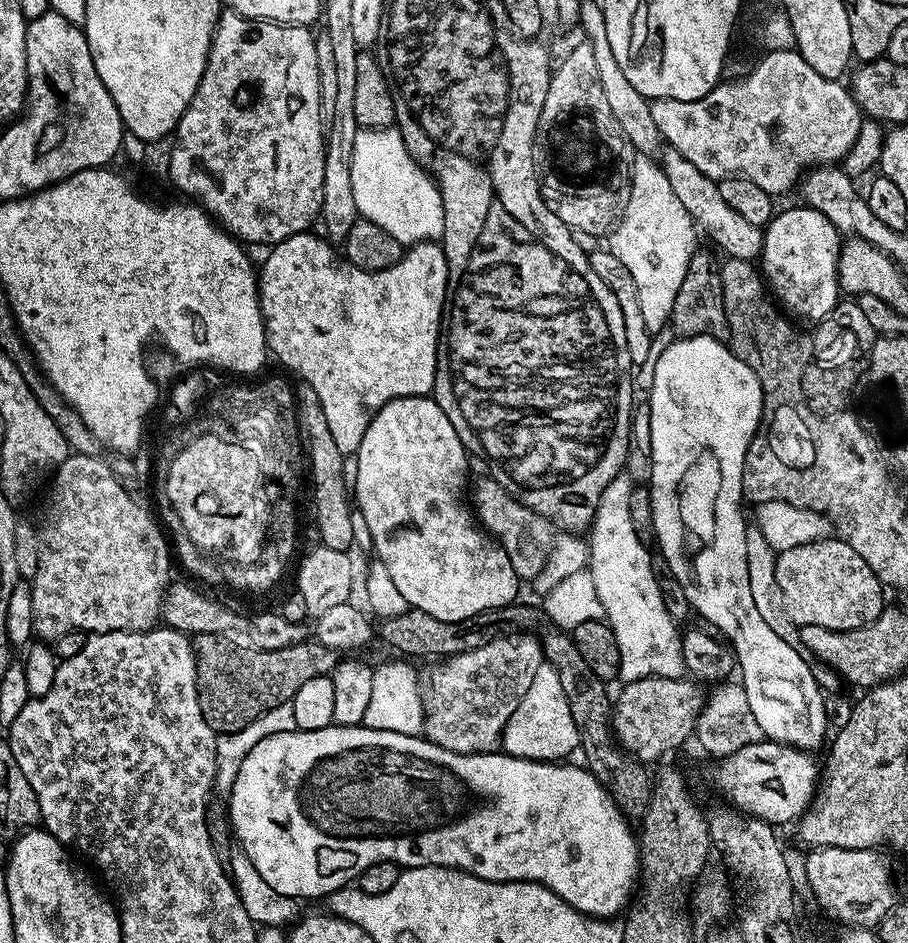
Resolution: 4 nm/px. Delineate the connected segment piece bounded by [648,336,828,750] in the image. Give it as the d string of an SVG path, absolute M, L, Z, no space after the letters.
M685 336L673 339L673 344L669 348L664 348L655 357L656 365L652 368L652 389L648 392L648 448L652 451L652 484L650 491L652 494L652 513L654 514L654 540L657 540L658 550L665 556L669 563L669 570L678 578L686 592L695 615L700 615L702 619L709 620L713 624L711 627L730 645L736 653L736 663L738 665L739 683L743 685L746 692L747 701L750 702L750 710L753 711L754 718L757 719L763 735L767 739L775 740L777 744L783 744L789 748L799 748L801 750L813 750L824 740L824 735L828 732L828 712L824 709L825 693L821 691L815 682L812 673L813 665L798 658L795 650L786 646L770 626L766 626L766 621L758 615L758 609L754 606L754 598L750 595L750 574L748 573L748 563L746 562L746 530L749 525L744 521L744 487L742 486L742 474L744 473L744 463L746 462L746 450L750 442L756 437L756 432L760 428L760 415L764 413L764 391L760 385L760 380L756 372L744 360L740 359L727 343L715 340L712 336Z

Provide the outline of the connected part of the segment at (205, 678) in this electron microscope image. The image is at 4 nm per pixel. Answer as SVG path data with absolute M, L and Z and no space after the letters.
M202 634L192 640L192 649L196 652L198 706L217 734L242 730L279 704L291 702L310 678L329 675L338 663L337 653L319 642L255 652L253 648L234 648L214 634Z

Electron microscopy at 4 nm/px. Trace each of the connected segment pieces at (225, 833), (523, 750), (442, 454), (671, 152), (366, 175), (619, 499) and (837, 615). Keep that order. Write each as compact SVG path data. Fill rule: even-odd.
M213 803L204 821L206 830L210 834L210 842L216 851L216 857L226 866L232 883L236 885L236 892L240 895L242 906L246 906L251 916L254 918L264 916L263 923L268 926L284 926L284 923L287 925L295 921L301 915L300 908L296 905L299 903L293 897L278 894L278 890L274 890L274 886L269 886L266 878L262 878L262 874L254 870L254 862L248 857L247 851L241 848L239 843L234 842L234 820L233 817L228 817L227 810L222 805Z
M545 662L538 666L530 690L522 698L518 710L510 718L507 728L502 733L502 748L507 755L517 756L523 760L543 760L560 762L573 751L577 751L579 736L575 732L574 719L570 716L570 706L562 692L561 683L554 666Z
M431 395L403 396L386 402L365 430L354 460L354 504L359 519L362 524L364 519L368 527L375 559L386 566L409 609L425 611L443 622L462 622L504 608L517 599L516 591L522 587L522 581L514 566L510 566L506 550L502 550L498 541L481 527L469 501L468 504L464 501L470 453L458 438L450 418L446 418Z
M665 147L662 152L662 167L666 178L670 178L670 186L682 206L686 206L686 214L690 214L693 224L701 233L704 232L721 248L725 257L733 260L755 261L764 251L764 233L758 226L750 226L744 218L739 217L722 199L719 183L711 180L706 174L691 165L690 161L682 158L678 150Z
M360 128L354 138L354 158L350 166L350 182L354 182L354 202L361 217L376 223L403 246L421 244L424 240L439 241L444 235L444 203L435 180L421 168L406 150L399 128Z
M623 472L615 476L614 479L611 480L610 485L606 486L606 490L602 492L599 498L599 506L596 511L595 516L593 516L593 522L590 526L591 536L588 536L589 543L589 563L588 569L592 574L592 578L594 580L594 585L596 589L596 593L600 602L603 606L604 617L606 623L610 625L611 632L614 634L615 642L618 643L619 650L619 679L623 683L628 683L630 681L638 681L644 677L664 677L664 678L682 678L685 675L684 670L684 659L681 654L681 642L680 642L680 630L669 616L668 612L666 612L666 608L664 606L664 600L662 600L661 590L659 588L658 577L654 572L652 572L651 568L651 551L649 548L647 549L644 544L645 541L637 534L637 530L634 529L634 522L632 522L630 515L630 494L632 493L634 487L634 481L628 476L629 473Z
M842 538L815 540L806 546L794 546L794 550L786 550L776 557L776 573L778 586L782 586L782 599L786 606L786 614L790 614L797 626L822 626L835 632L849 632L852 628L865 628L873 624L885 611L885 589L875 576L873 570L858 556L853 548Z

